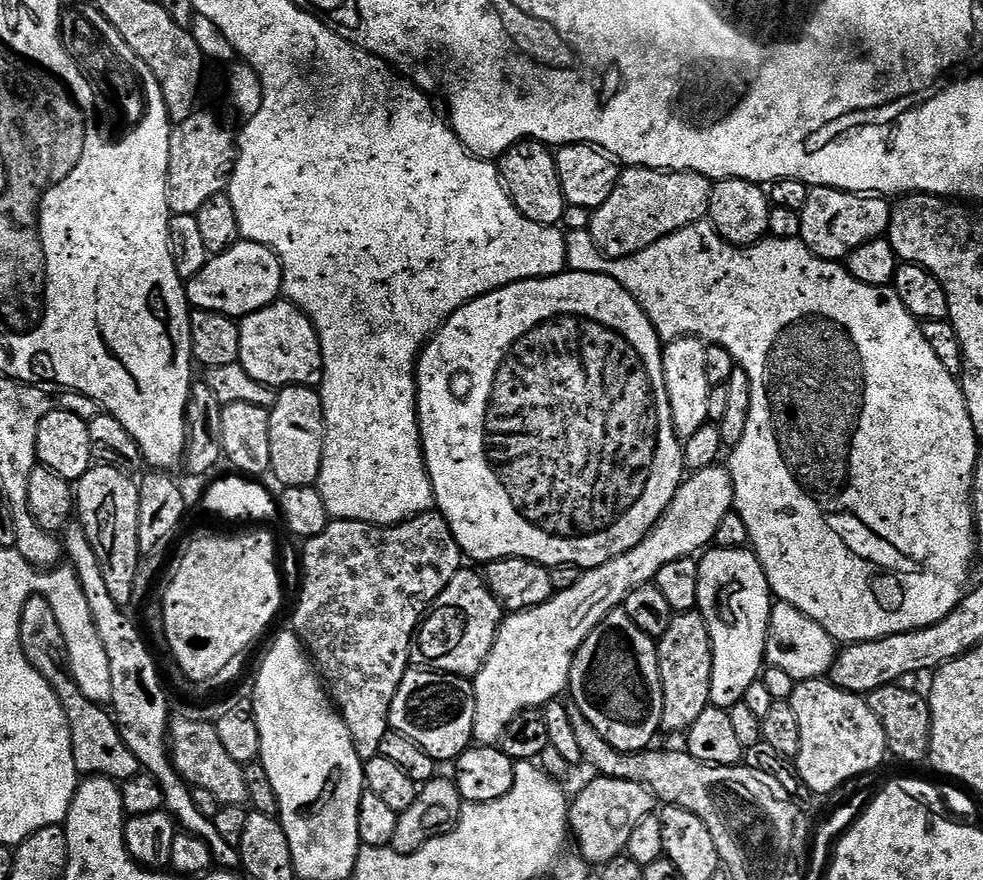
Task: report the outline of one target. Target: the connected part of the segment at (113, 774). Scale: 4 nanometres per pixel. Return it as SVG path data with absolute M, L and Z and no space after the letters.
M34 595L24 604L20 618L20 645L34 670L42 674L51 684L56 697L62 702L68 725L72 731L74 766L77 773L85 777L104 776L108 780L123 782L134 778L141 771L138 758L130 754L126 742L122 742L116 721L101 705L86 698L75 684L68 669L66 639L54 616L53 607L44 596Z

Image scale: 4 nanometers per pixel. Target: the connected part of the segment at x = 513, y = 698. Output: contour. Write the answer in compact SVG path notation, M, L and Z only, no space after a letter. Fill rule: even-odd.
M713 466L710 468L703 468L697 472L692 472L691 475L685 479L684 483L681 484L678 491L676 491L676 496L670 502L670 506L662 515L660 515L660 521L658 521L654 527L646 534L646 538L642 542L638 542L638 546L634 546L634 550L630 550L626 554L622 554L618 558L614 558L610 562L606 562L602 566L597 568L589 568L583 573L583 575L578 578L578 582L575 582L574 586L570 589L562 589L557 591L553 595L551 600L545 602L542 606L537 608L531 608L525 612L517 612L515 614L509 615L507 619L503 621L500 625L500 632L496 636L496 641L494 646L490 650L490 654L486 658L486 662L481 666L479 674L474 677L474 687L476 690L476 713L474 714L474 740L477 745L480 746L492 746L497 743L502 734L502 730L506 730L506 726L510 722L510 718L514 718L514 714L518 714L522 710L527 708L540 708L545 704L549 704L550 701L557 699L561 695L560 691L567 689L569 687L572 678L572 663L576 657L576 652L582 646L582 642L589 636L597 626L603 622L611 612L617 611L623 605L624 599L632 593L633 588L642 586L643 584L653 583L658 574L658 570L662 570L662 566L666 566L666 562L678 562L678 558L686 558L687 556L695 557L697 554L703 553L705 549L713 543L712 540L716 536L716 531L724 524L724 519L727 518L728 512L733 511L734 508L734 486L732 485L732 475L724 466Z

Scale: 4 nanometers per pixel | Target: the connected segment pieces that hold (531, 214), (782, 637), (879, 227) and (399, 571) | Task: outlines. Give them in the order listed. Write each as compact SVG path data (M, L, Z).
M521 140L499 157L498 167L504 180L504 187L512 195L518 210L530 222L559 225L564 218L566 201L562 194L562 182L558 178L558 166L553 149L539 140Z
M781 600L773 603L766 642L766 660L769 665L784 670L795 682L818 680L831 673L837 651L838 642L833 636L826 634L826 630L822 630L822 626L814 622L814 618L802 614L802 610Z
M812 188L800 214L800 239L823 260L843 261L858 246L879 240L892 224L893 205L879 194L843 192L841 188Z
M438 510L412 516L400 524L381 526L357 520L332 520L314 538L303 541L304 581L296 600L291 631L304 645L320 673L340 716L350 730L358 758L369 760L380 754L382 734L390 727L388 715L398 686L408 673L408 655L414 652L414 637L422 617L446 590L450 578L461 571L462 553L446 518Z

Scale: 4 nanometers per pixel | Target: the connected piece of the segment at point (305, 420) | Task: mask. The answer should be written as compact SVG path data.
M301 384L279 389L268 417L271 479L276 479L284 488L313 487L320 476L324 457L324 407L319 391Z

